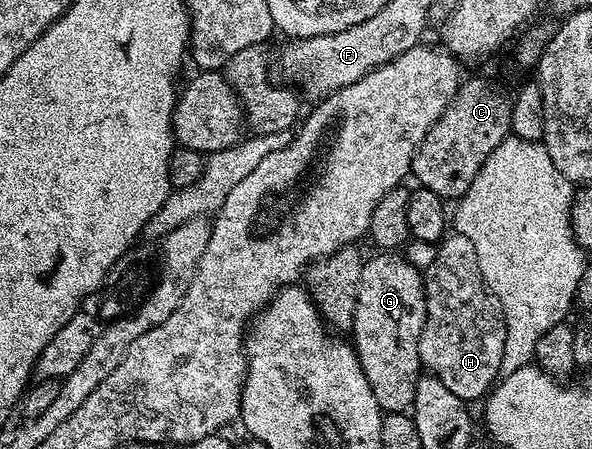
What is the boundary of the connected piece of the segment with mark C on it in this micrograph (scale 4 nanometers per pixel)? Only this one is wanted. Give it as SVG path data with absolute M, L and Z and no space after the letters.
M491 79L462 80L455 99L441 113L439 120L415 150L411 162L414 182L425 189L433 189L445 201L458 201L473 185L473 177L481 173L485 157L512 134L512 100Z

